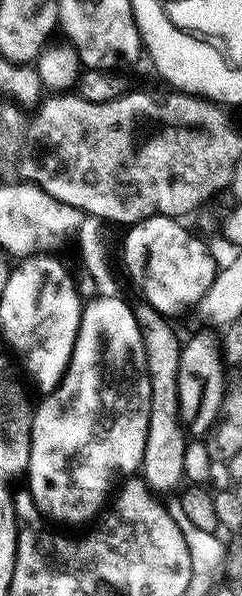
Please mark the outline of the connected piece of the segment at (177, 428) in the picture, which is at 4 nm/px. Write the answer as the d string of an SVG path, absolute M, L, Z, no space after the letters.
M138 302L133 305L134 317L144 342L146 373L150 379L150 417L148 438L144 442L144 458L140 469L141 479L158 494L170 494L178 483L183 483L184 450L188 439L184 434L182 418L178 414L178 371L183 341L178 340L169 319L154 309L151 304Z

